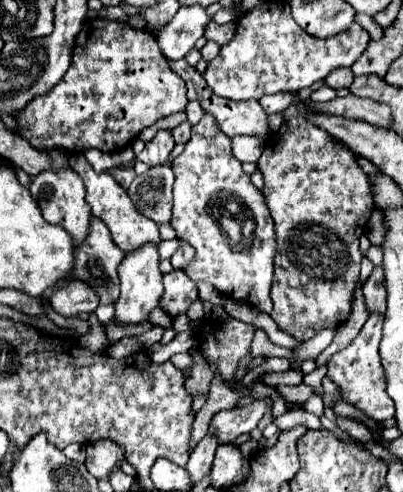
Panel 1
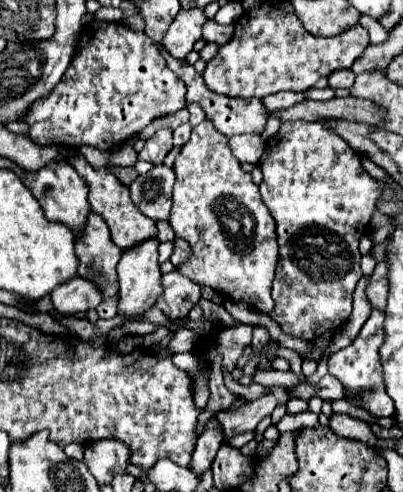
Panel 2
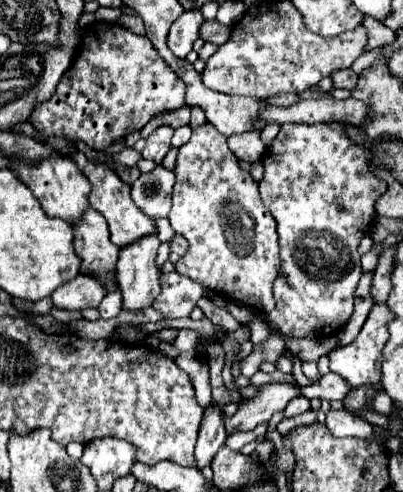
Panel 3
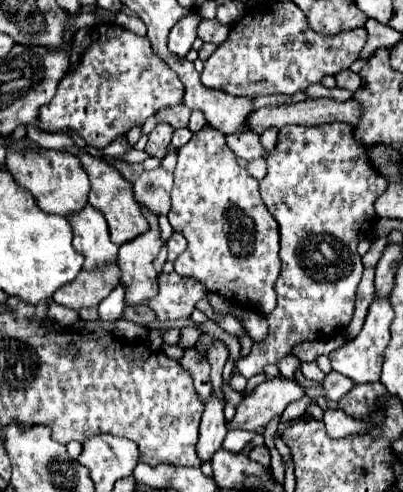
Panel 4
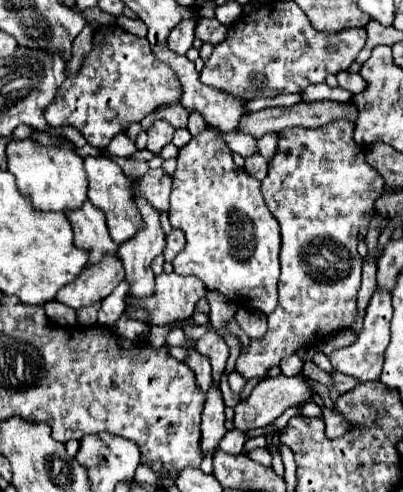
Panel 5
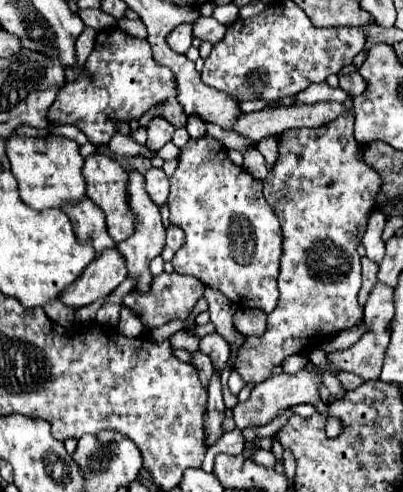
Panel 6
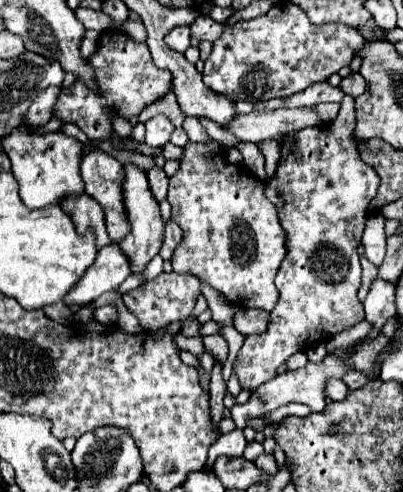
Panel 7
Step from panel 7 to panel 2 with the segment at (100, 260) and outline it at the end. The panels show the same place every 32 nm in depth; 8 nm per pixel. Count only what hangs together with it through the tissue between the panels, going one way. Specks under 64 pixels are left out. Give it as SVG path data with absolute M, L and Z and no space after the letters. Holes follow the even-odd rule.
M82 276L68 280L68 284L60 284L60 288L54 290L54 296L50 294L50 298L54 300L54 308L62 314L86 312L98 308L102 302L100 292L96 292L96 288L92 288L92 284L88 284L88 280Z

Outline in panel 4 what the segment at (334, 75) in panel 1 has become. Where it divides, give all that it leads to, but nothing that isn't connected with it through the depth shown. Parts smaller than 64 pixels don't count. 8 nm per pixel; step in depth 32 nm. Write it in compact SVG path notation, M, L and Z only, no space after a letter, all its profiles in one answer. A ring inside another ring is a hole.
M344 70L344 72L338 72L336 74L336 82L338 82L338 88L346 88L350 92L356 92L358 88L362 88L362 80L358 74L350 72L350 70Z

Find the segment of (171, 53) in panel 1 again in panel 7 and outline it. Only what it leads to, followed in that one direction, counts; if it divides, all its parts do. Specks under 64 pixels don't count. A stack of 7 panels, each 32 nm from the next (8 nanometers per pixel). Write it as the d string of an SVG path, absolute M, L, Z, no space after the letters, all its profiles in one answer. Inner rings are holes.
M176 26L166 34L166 44L176 50L184 52L190 46L190 28L188 26Z

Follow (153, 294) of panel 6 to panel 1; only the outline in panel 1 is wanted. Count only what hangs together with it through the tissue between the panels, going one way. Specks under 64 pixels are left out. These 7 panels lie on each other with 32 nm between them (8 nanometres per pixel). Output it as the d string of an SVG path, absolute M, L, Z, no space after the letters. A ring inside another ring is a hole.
M172 270L170 274L164 274L164 294L158 306L166 314L170 314L170 318L186 314L194 300L198 300L198 288L182 270Z

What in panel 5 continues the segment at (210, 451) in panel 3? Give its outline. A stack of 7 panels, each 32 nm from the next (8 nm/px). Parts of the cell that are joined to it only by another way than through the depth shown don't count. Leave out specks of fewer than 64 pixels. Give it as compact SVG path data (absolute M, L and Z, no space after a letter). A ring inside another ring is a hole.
M212 382L202 414L202 452L208 454L212 452L220 438L226 434L224 428L224 402L222 402L222 392L216 382Z

